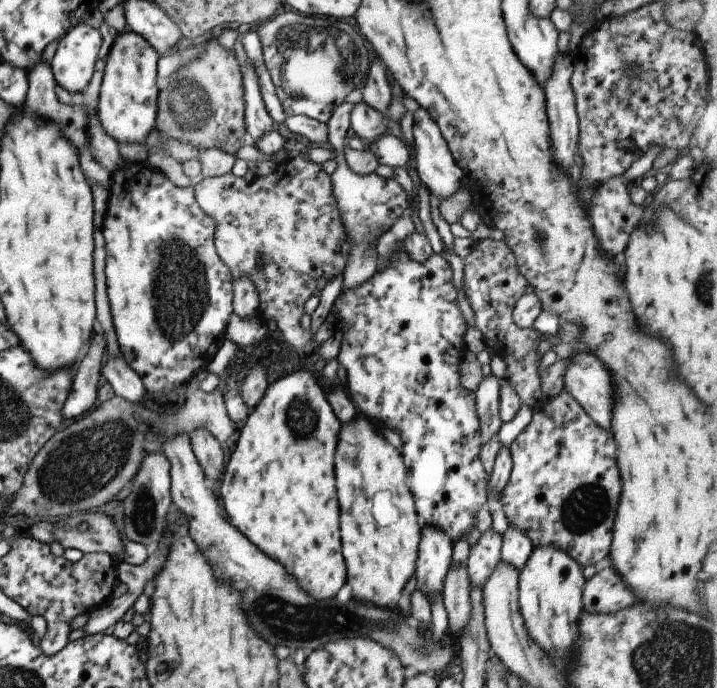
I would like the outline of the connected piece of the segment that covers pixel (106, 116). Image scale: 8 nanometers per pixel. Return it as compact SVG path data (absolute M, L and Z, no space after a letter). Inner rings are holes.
M126 30L115 36L106 56L106 66L99 92L98 118L102 128L118 144L142 144L157 120L156 86L158 56L154 46L134 31Z

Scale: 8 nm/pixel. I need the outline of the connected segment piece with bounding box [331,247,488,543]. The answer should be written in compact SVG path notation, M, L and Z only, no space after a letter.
M404 247L396 248L388 260L390 266L380 266L377 268L376 274L370 279L356 286L354 290L344 290L339 294L332 304L331 312L336 316L337 330L344 332L342 342L340 342L340 353L336 357L338 364L342 369L346 370L348 381L348 392L351 400L355 404L359 414L365 415L372 422L377 423L381 427L394 430L400 440L402 440L402 456L404 466L406 468L406 486L412 492L414 498L416 512L421 523L426 522L428 526L436 526L440 528L446 536L450 536L452 542L466 538L470 534L470 530L474 528L474 518L476 512L480 508L485 507L487 498L487 474L482 459L481 451L481 428L476 410L475 393L466 390L460 380L460 361L463 354L467 351L464 334L466 334L467 323L464 320L462 312L458 307L458 298L456 287L452 281L452 268L444 259L443 253L433 253L426 262L414 262L409 254L406 254Z

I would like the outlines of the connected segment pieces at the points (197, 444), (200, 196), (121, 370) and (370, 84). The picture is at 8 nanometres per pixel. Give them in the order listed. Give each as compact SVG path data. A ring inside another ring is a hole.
M206 428L194 430L189 438L192 450L203 468L205 476L216 481L225 469L224 452L220 442Z
M297 146L298 153L295 157L288 158L284 161L278 162L276 170L263 177L256 176L253 181L246 182L244 177L235 177L231 173L225 174L222 177L203 178L200 182L194 183L194 196L198 200L200 208L204 210L204 214L214 220L216 224L216 236L215 244L217 247L218 256L221 261L228 266L230 272L232 272L233 280L238 280L240 276L248 276L248 280L254 284L256 292L259 296L259 308L258 320L263 323L268 323L271 320L276 322L277 330L282 332L282 338L293 346L294 350L301 352L302 354L309 352L313 347L314 333L308 330L304 330L300 325L301 318L304 315L304 304L312 296L319 297L324 290L325 286L334 277L343 277L344 268L346 268L346 262L348 262L348 252L350 252L350 242L346 238L346 230L344 230L344 224L340 220L340 212L336 208L336 200L334 200L334 194L332 194L332 178L331 175L324 171L322 164L313 163L308 157L310 150L304 149L301 146Z
M122 356L106 362L102 368L102 374L110 382L110 386L118 397L124 398L132 404L138 404L142 398L147 398L144 396L148 392L142 386L142 378L130 368L130 364Z
M376 57L369 66L367 79L362 86L364 102L376 112L382 112L384 116L388 116L388 106L393 98L386 69L384 62Z

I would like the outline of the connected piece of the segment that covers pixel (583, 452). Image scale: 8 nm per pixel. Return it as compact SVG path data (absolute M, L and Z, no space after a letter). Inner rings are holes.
M566 390L552 400L543 400L532 410L532 420L510 445L514 466L501 496L507 524L522 530L536 548L558 546L566 550L582 569L594 566L598 560L609 557L616 504L622 492L612 432L600 428Z

